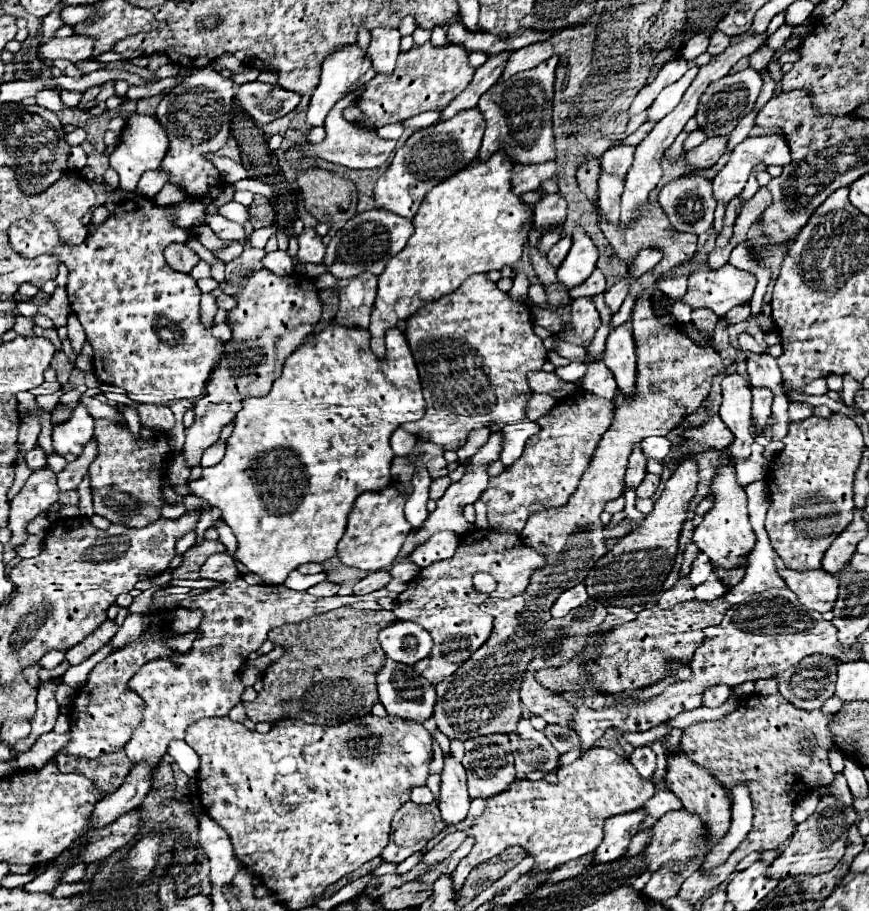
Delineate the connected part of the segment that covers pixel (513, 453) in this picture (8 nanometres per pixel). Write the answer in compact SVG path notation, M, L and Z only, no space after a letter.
M531 420L503 426L501 434L505 434L505 446L501 446L501 458L499 458L503 466L511 466L521 456L525 442L537 432L539 432L539 426L537 422L531 422Z

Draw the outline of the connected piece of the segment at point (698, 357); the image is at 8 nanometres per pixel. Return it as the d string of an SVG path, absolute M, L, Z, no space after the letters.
M645 292L635 300L631 324L637 348L637 394L633 394L633 398L625 398L621 392L615 396L613 422L593 452L593 462L589 462L589 468L581 476L579 488L571 494L569 502L561 508L543 508L533 512L521 530L521 540L547 558L565 550L567 534L601 522L605 504L623 494L623 474L631 448L647 436L665 436L685 414L695 412L709 394L711 378L717 374L719 354L695 344L677 326L663 324L661 316L657 316L653 308L651 296Z

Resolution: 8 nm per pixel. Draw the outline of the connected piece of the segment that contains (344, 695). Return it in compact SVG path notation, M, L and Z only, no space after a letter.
M341 609L317 614L307 622L285 624L269 632L269 640L285 648L285 656L269 664L263 674L263 690L253 702L243 702L247 718L253 722L275 724L279 720L301 718L309 724L341 724L353 716L365 716L377 702L375 674L383 662L383 650L377 644L377 632L395 622L387 610Z

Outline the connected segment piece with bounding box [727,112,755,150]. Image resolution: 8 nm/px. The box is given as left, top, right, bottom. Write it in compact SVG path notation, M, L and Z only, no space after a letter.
M749 112L737 126L735 126L735 130L731 132L731 136L729 136L729 142L727 142L727 148L729 150L733 150L739 142L743 142L745 138L747 138L747 134L749 134L749 130L753 128L753 124L755 124L755 112Z

